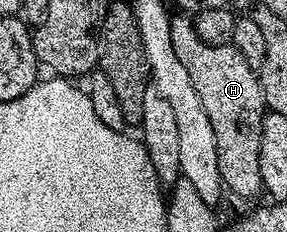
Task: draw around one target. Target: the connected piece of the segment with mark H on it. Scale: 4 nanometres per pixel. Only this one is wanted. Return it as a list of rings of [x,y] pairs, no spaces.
[[[171,16],[170,30],[172,47],[180,63],[184,63],[188,76],[192,78],[192,87],[196,87],[196,92],[204,102],[208,120],[212,122],[212,132],[216,134],[216,159],[220,163],[223,186],[238,197],[261,194],[260,139],[262,121],[268,110],[259,74],[248,67],[248,63],[244,63],[244,55],[240,55],[233,45],[204,43],[204,39],[196,35],[196,27],[189,16]]]

